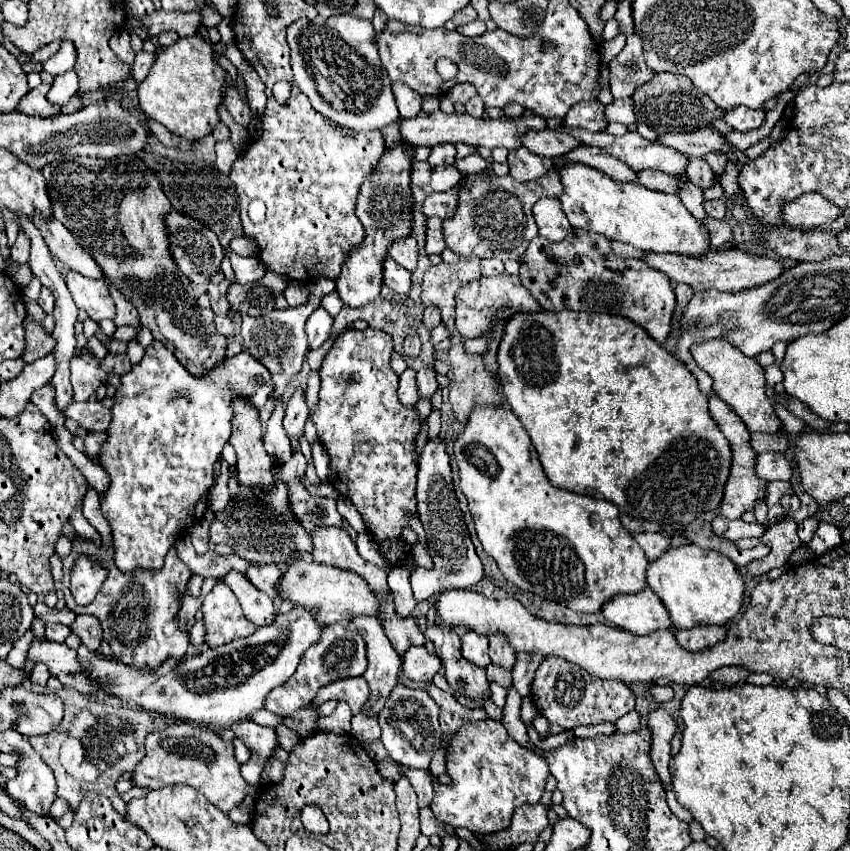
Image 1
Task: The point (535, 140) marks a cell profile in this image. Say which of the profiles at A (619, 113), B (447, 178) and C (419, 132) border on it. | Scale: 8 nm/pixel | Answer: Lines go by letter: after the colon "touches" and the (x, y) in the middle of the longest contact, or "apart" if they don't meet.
A: apart
B: apart
C: touches (531, 130)

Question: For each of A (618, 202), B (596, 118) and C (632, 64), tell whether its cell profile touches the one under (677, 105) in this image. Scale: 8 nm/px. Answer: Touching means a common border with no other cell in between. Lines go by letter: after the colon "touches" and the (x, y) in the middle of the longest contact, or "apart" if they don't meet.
A: apart
B: apart
C: touches (643, 85)

